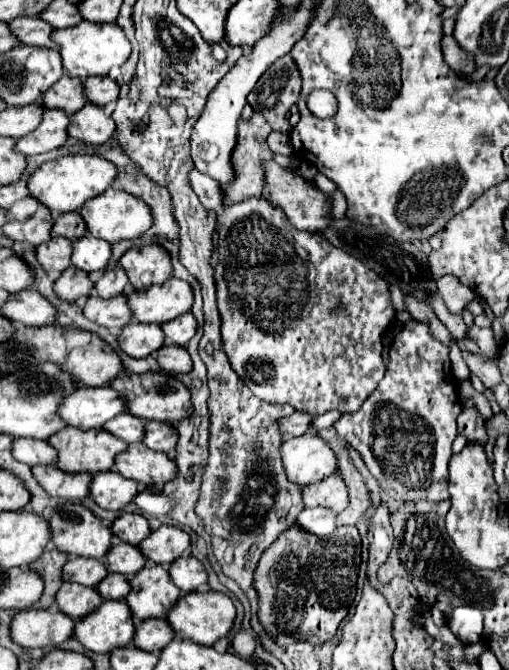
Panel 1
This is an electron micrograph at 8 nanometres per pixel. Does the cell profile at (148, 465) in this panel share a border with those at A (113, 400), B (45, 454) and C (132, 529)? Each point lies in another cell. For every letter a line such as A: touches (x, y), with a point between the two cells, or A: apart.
A: apart
B: apart
C: apart

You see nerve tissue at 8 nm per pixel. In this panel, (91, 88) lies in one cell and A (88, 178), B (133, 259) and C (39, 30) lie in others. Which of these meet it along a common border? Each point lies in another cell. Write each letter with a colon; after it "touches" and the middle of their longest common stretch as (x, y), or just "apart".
A: apart
B: apart
C: apart

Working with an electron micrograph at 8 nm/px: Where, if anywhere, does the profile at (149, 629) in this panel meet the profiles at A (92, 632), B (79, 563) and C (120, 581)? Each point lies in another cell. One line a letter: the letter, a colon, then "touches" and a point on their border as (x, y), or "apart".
A: touches (135, 633)
B: apart
C: apart

